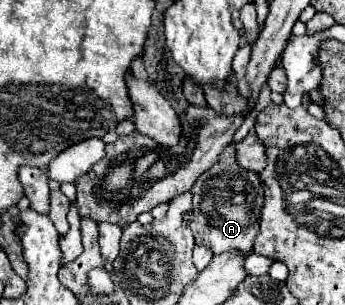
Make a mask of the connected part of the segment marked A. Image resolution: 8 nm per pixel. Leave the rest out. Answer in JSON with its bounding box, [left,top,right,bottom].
[192,145,264,257]

